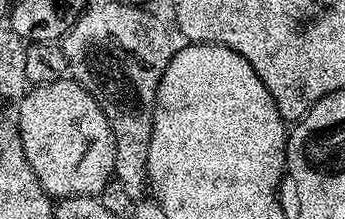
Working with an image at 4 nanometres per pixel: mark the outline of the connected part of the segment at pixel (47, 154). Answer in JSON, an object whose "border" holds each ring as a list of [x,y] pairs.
{"border":[[[69,77],[52,81],[52,87],[42,88],[26,99],[22,109],[22,131],[24,148],[28,160],[37,167],[36,177],[46,194],[55,200],[69,199],[72,195],[98,197],[102,190],[114,179],[114,138],[104,117],[104,109],[77,83]]]}

